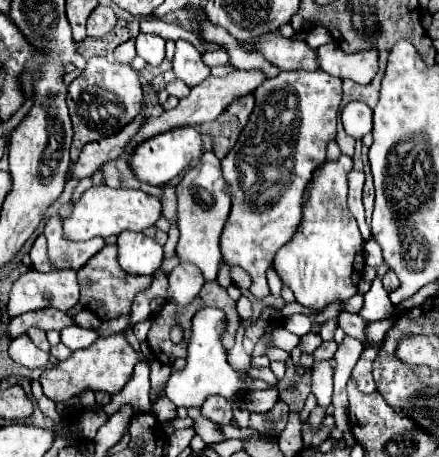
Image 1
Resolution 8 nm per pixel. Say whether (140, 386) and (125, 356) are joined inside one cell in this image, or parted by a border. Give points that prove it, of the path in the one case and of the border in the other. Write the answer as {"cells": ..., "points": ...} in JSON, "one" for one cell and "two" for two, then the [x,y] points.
{"cells":"two","points":[[112,396],[122,391],[124,385],[128,383],[137,363],[149,363]]}

